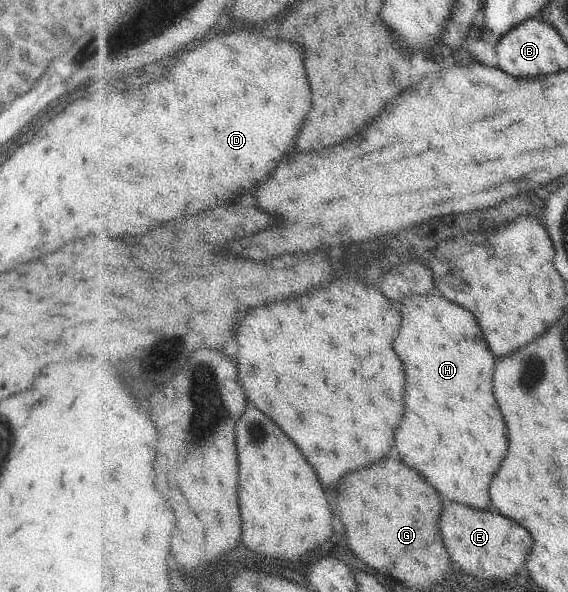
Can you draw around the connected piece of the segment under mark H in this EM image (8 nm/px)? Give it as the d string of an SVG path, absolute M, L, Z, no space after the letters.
M408 295L404 301L404 329L396 351L408 365L408 393L406 417L398 429L398 451L408 465L420 469L440 493L452 501L464 501L488 509L492 505L490 485L500 471L510 451L510 437L506 417L496 401L494 371L498 365L496 353L490 349L486 335L476 315L444 295Z

